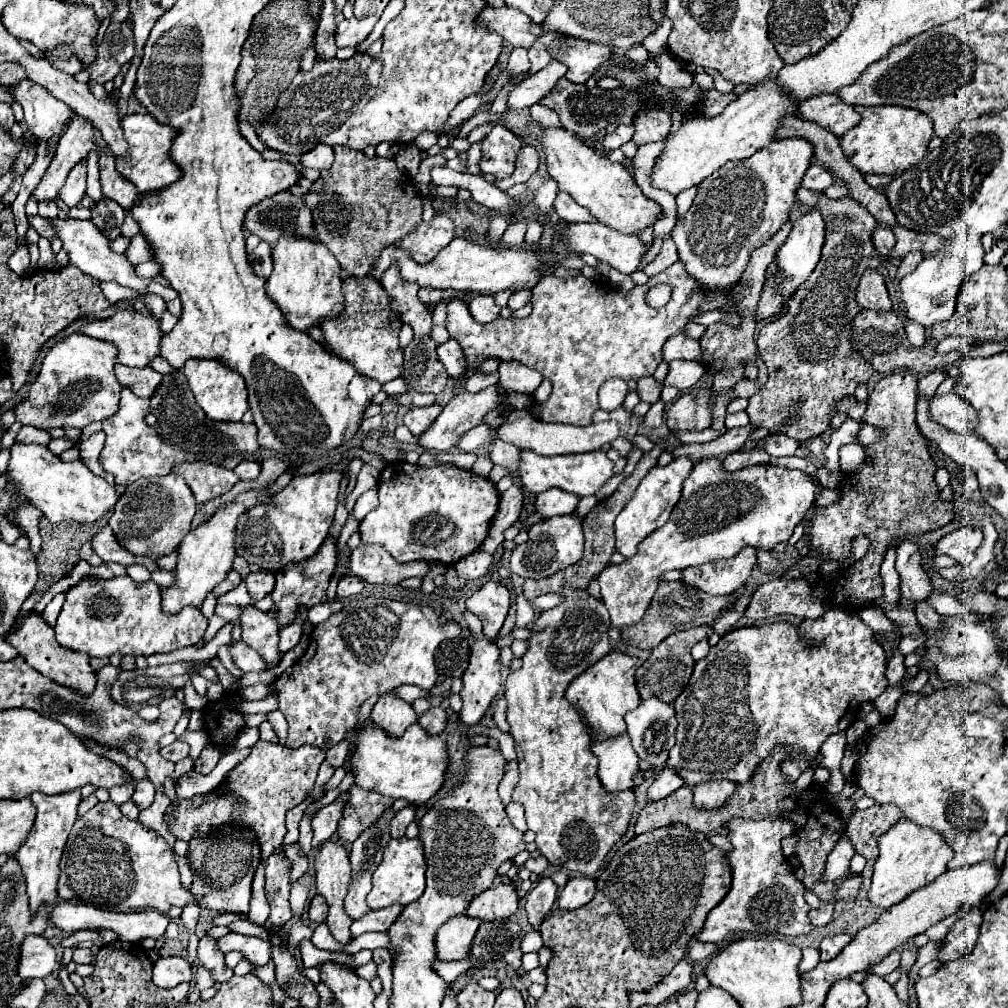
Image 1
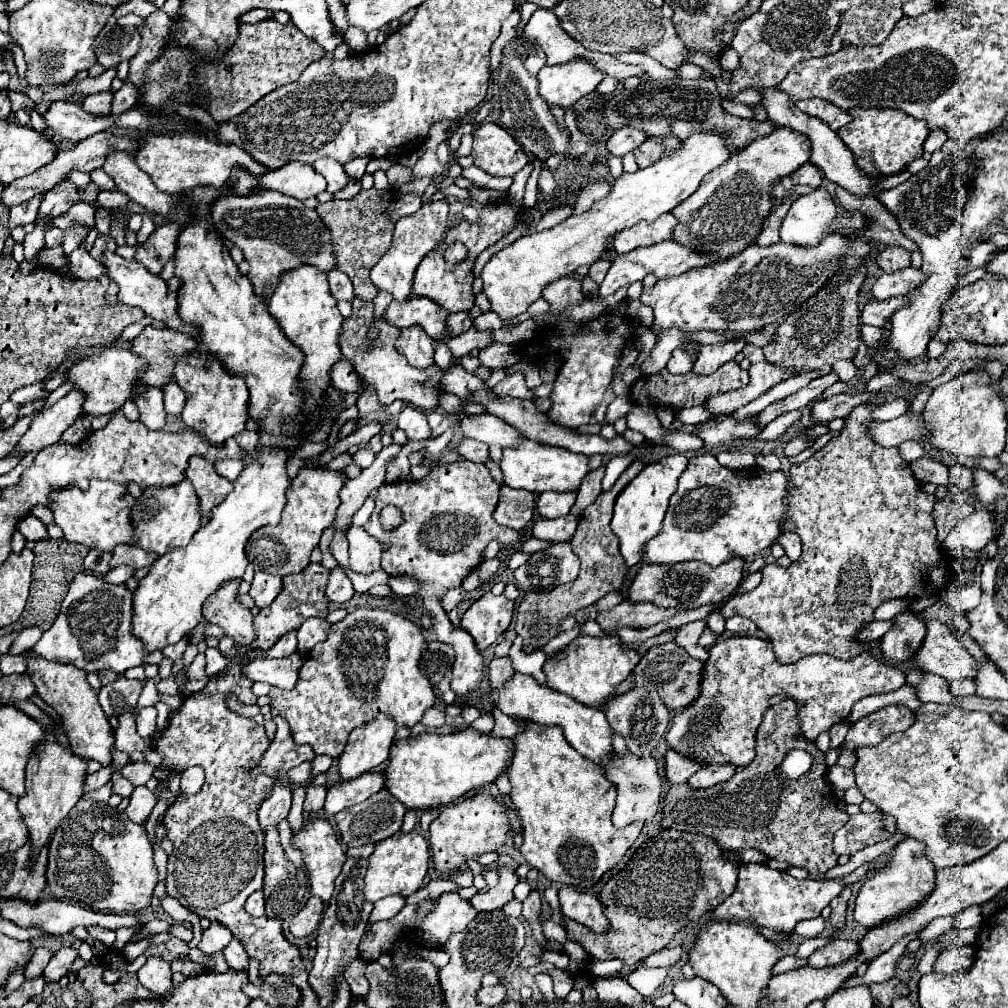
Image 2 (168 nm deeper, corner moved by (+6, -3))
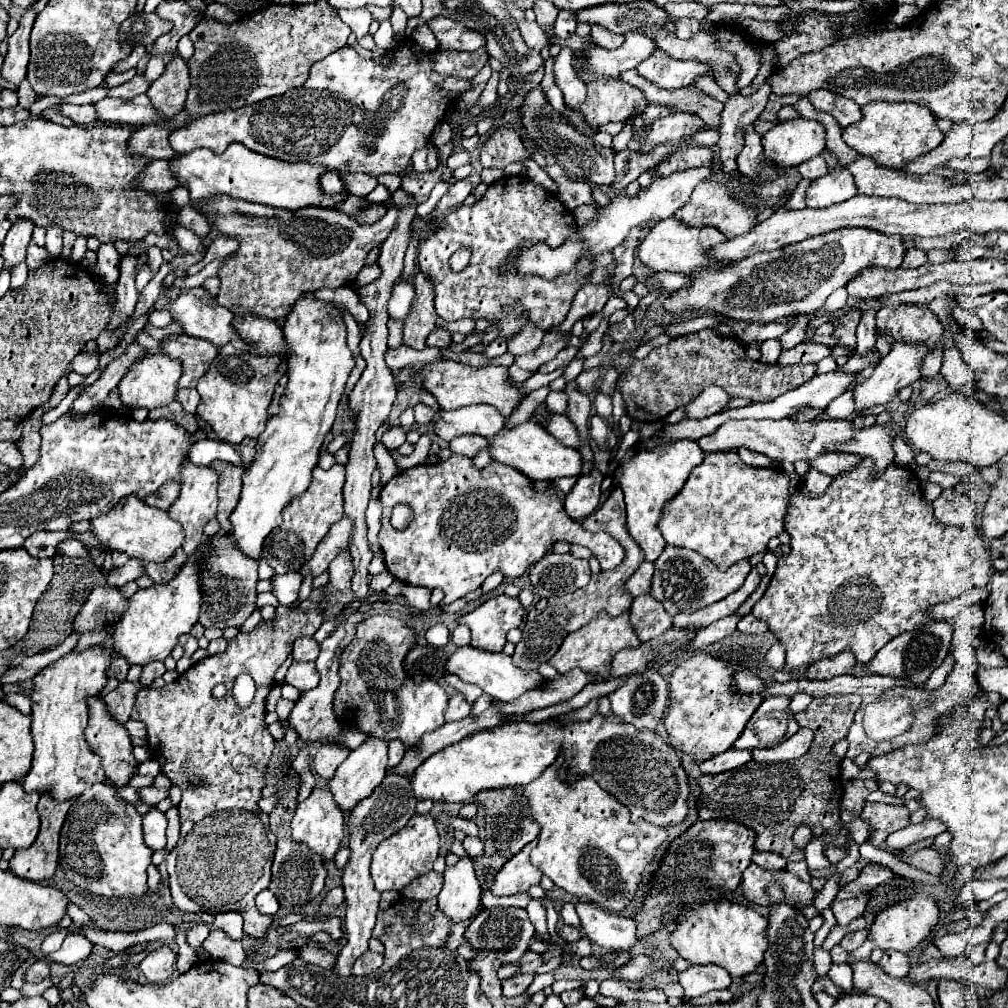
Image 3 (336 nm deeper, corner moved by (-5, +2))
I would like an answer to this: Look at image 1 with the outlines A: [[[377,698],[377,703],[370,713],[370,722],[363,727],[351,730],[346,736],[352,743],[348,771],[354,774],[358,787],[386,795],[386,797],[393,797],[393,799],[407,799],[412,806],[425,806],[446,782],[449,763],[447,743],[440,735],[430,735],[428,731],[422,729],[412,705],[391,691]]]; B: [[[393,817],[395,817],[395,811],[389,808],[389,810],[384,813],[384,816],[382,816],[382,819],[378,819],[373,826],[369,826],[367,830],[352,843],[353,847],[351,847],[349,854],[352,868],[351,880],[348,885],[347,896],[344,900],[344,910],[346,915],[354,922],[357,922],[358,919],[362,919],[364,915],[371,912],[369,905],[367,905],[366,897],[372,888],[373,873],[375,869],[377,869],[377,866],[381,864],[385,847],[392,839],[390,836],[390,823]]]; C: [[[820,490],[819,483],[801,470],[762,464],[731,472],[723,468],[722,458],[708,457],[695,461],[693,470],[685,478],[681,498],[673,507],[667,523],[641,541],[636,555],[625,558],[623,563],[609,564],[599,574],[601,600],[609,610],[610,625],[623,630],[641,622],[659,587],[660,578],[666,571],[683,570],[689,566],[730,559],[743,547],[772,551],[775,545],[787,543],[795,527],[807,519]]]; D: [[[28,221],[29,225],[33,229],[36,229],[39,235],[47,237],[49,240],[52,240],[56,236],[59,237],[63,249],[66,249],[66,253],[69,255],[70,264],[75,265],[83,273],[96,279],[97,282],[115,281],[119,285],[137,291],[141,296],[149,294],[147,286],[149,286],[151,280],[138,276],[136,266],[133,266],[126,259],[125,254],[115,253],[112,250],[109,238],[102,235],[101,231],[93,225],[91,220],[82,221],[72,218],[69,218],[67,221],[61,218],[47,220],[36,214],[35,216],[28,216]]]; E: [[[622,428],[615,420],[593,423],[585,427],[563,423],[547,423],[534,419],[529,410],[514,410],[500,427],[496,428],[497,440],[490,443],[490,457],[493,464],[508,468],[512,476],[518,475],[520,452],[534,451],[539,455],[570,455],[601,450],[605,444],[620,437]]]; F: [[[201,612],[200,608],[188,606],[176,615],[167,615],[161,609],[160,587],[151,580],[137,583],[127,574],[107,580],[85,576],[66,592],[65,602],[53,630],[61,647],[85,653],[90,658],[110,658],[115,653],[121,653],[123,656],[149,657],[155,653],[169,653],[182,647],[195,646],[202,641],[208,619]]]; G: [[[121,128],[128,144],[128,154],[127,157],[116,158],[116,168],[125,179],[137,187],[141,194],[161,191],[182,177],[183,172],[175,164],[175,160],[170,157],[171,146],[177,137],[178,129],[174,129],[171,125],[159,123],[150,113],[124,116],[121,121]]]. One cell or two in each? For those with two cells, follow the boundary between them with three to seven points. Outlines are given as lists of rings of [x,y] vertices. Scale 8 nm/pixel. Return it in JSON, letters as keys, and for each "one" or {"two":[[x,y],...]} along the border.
{"A":{"two":[[417,722],[413,722],[398,737],[386,734],[378,726],[369,723]]},"B":"one","C":"one","D":"one","E":{"two":[[497,438],[510,442],[521,450]]},"F":"one","G":"one"}

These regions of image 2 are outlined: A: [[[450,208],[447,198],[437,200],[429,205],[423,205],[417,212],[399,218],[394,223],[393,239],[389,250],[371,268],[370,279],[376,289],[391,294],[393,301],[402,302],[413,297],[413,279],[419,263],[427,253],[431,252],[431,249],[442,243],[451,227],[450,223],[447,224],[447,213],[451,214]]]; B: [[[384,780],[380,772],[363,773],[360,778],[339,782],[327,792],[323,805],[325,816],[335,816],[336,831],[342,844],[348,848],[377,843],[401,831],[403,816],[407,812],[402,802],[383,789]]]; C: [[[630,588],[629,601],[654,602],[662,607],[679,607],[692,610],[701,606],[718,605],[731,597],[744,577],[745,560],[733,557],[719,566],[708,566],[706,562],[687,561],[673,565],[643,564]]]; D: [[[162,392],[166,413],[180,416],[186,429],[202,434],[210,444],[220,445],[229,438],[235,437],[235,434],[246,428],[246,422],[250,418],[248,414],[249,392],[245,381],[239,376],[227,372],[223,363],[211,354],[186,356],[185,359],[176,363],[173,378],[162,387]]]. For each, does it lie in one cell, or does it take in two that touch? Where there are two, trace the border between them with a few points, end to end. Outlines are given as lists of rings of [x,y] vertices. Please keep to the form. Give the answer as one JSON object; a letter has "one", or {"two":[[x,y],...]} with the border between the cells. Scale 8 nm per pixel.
{"A":"one","B":{"two":[[382,789],[375,791],[363,801],[355,803],[334,815]]},"C":"one","D":{"two":[[173,378],[185,396],[184,406],[180,415]]}}

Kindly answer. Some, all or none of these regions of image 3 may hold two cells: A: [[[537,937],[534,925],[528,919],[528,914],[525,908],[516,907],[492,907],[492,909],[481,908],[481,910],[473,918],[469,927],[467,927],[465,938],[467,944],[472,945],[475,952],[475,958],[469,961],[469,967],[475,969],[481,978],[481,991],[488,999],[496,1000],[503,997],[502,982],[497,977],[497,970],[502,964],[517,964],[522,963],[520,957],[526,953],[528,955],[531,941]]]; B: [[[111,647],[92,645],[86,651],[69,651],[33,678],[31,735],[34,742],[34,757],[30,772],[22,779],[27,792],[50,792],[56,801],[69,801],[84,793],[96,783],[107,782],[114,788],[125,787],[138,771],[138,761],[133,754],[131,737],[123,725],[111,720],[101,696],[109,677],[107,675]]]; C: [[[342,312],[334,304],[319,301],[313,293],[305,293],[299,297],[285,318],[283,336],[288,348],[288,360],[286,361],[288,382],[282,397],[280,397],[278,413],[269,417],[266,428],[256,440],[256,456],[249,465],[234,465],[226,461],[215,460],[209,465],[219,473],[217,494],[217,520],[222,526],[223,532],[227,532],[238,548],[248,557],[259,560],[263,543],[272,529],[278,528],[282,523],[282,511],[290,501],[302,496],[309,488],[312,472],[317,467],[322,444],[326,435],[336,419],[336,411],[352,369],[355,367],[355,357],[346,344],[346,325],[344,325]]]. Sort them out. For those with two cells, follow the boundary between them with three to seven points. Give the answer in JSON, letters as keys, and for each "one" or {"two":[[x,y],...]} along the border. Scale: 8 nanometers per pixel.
{"A":"one","B":{"two":[[100,698],[88,701],[83,738],[99,756],[105,781]]},"C":{"two":[[246,465],[242,474],[242,486],[238,502],[229,515],[232,527],[228,533]]}}

